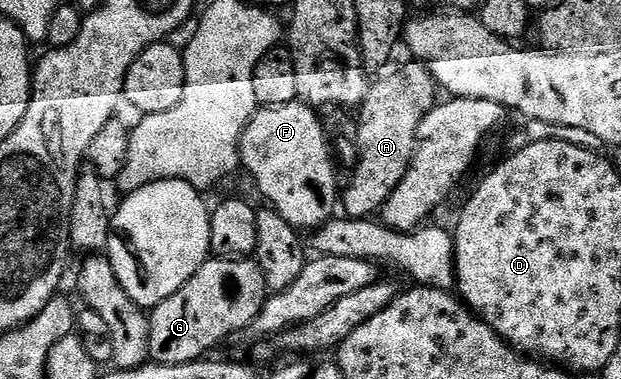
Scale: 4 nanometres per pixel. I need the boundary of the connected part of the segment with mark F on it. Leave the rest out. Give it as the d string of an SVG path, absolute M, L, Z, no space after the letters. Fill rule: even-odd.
M293 102L274 106L261 107L253 111L248 125L239 140L239 163L242 168L256 179L256 188L265 196L267 203L290 222L290 226L297 230L315 230L333 219L338 208L338 188L336 192L336 168L332 165L332 156L324 145L326 128L320 125L317 109L309 108L303 102Z

